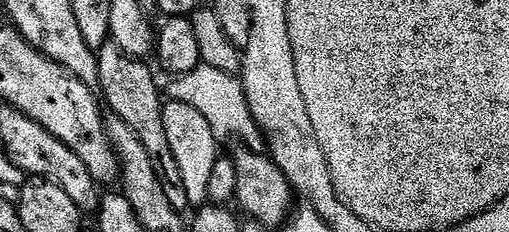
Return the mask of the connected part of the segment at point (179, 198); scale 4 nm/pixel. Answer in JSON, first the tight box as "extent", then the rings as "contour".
{"extent":[96,42,191,214],"contour":[[[112,42],[102,44],[96,53],[96,58],[97,84],[104,107],[112,115],[118,116],[137,135],[139,142],[143,144],[147,154],[153,160],[153,165],[157,168],[157,177],[161,180],[163,194],[167,194],[167,202],[174,212],[184,214],[189,208],[191,196],[183,190],[183,178],[171,154],[171,146],[167,146],[167,134],[163,131],[163,114],[161,113],[163,92],[162,89],[161,92],[157,89],[157,80],[153,77],[152,70],[140,59],[119,51],[117,45]]]}

